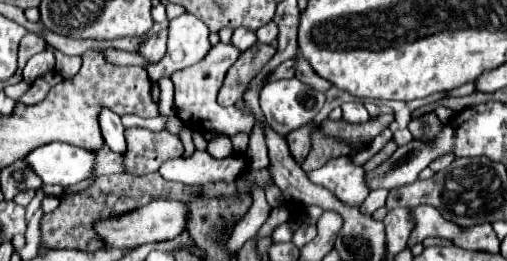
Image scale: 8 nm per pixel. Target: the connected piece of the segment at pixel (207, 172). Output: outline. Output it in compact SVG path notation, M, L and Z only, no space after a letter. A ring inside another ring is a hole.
M195 150L189 158L169 160L169 168L161 168L165 180L183 182L183 184L209 184L219 180L235 180L245 170L245 160L241 156L229 156L215 160L207 152Z

